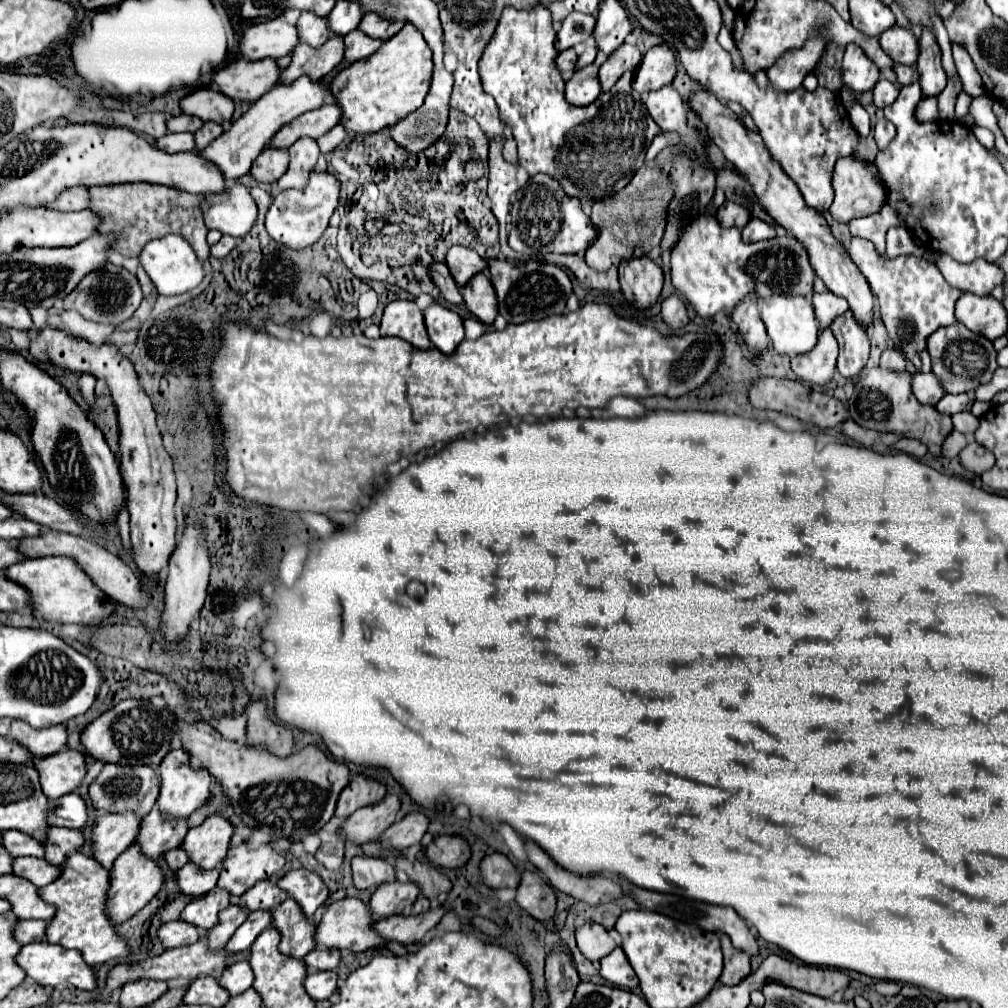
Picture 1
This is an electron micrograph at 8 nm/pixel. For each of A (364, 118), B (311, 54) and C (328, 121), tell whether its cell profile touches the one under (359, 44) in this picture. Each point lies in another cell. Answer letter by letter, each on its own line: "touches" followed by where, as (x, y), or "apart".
A: touches (369, 55)
B: touches (344, 48)
C: apart

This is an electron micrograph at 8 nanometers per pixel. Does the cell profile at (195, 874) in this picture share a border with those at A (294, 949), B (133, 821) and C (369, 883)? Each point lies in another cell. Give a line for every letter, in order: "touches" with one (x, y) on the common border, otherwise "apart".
A: apart
B: apart
C: apart

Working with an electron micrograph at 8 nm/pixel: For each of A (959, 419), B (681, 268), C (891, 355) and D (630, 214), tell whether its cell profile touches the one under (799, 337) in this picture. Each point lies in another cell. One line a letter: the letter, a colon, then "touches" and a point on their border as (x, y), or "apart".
A: apart
B: touches (786, 294)
C: apart
D: apart

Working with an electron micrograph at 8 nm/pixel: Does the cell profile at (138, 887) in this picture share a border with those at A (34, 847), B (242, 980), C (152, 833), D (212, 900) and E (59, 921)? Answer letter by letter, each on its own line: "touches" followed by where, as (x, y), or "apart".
A: apart
B: apart
C: touches (143, 851)
D: apart
E: touches (107, 900)

